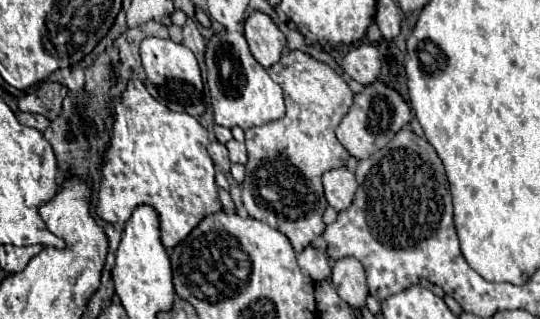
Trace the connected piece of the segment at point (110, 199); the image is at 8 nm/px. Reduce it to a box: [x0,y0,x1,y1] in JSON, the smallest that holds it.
[95,79,223,249]

